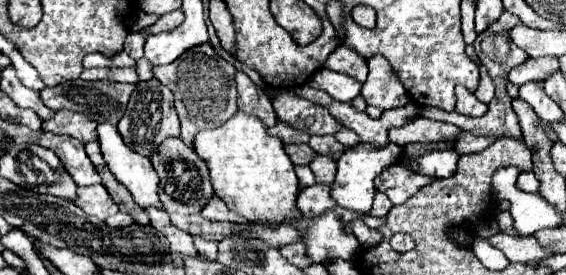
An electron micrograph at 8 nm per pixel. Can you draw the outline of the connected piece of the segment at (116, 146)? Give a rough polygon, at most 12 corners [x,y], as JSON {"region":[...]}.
{"region":[[98,123],[98,143],[114,177],[140,207],[160,207],[150,159]]}

